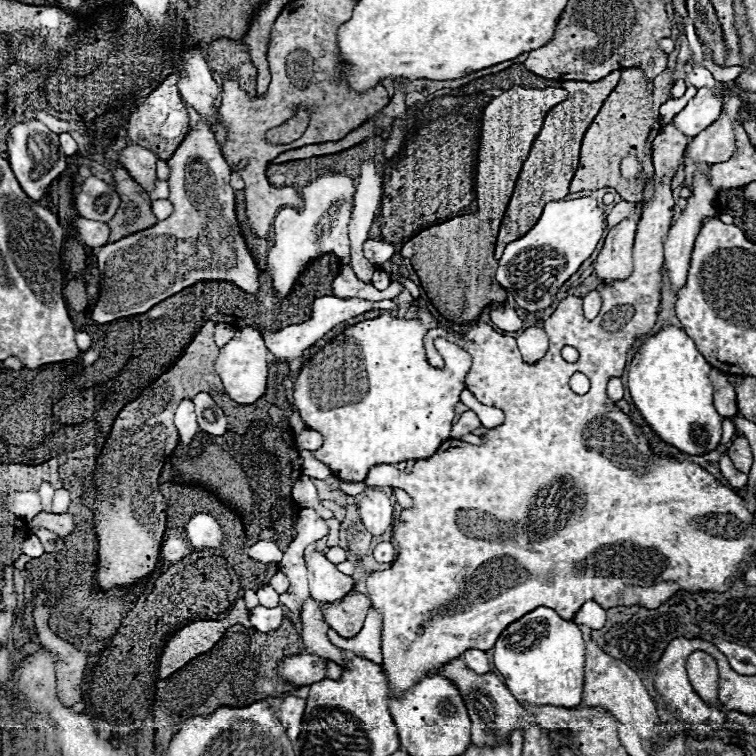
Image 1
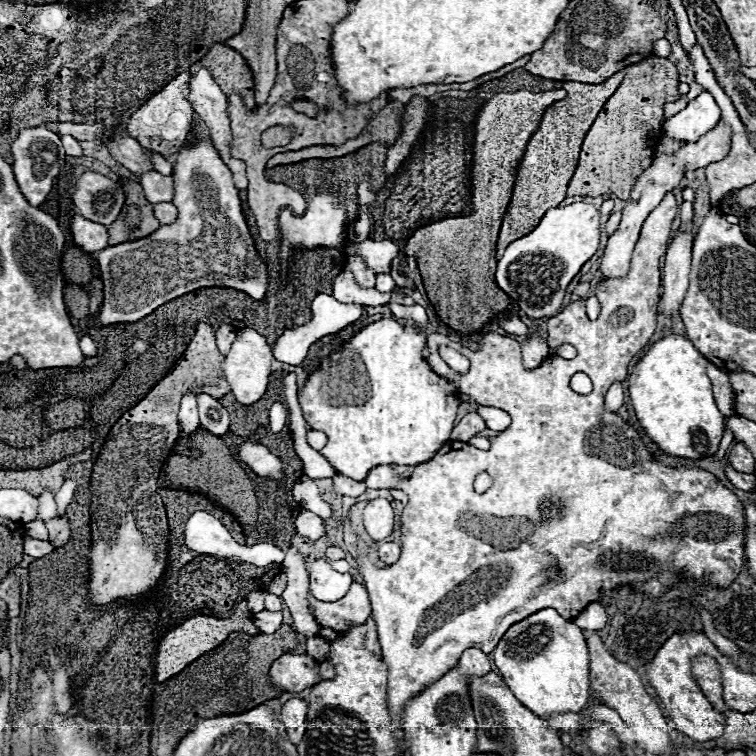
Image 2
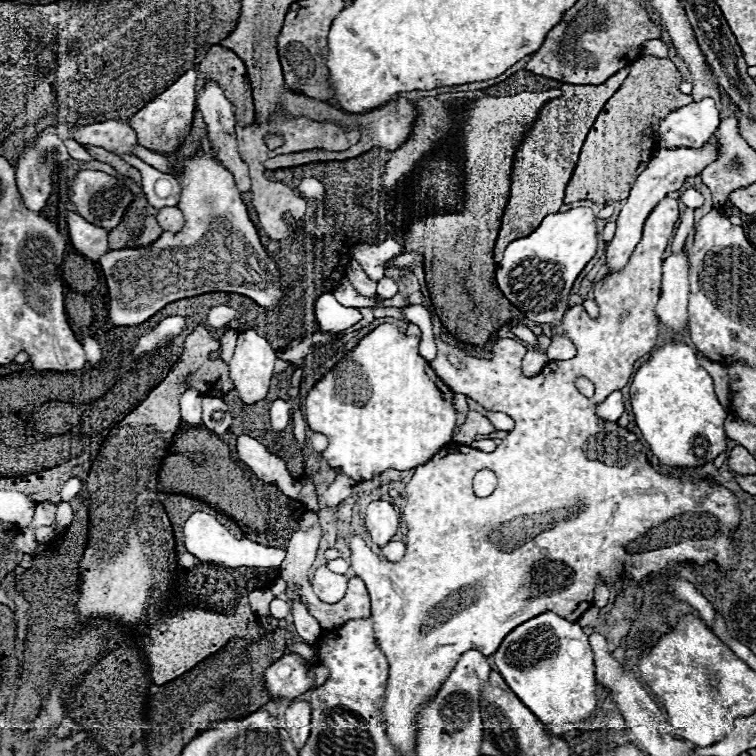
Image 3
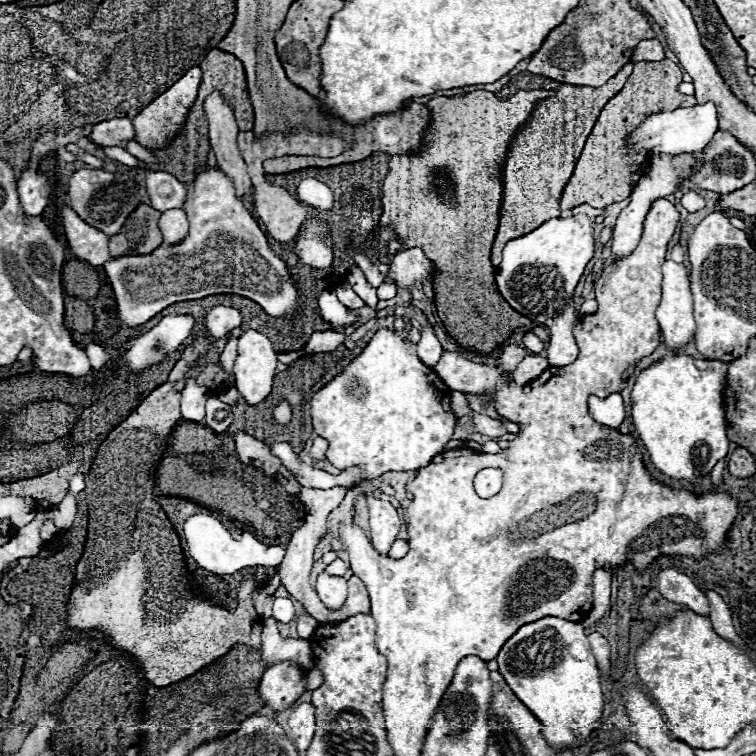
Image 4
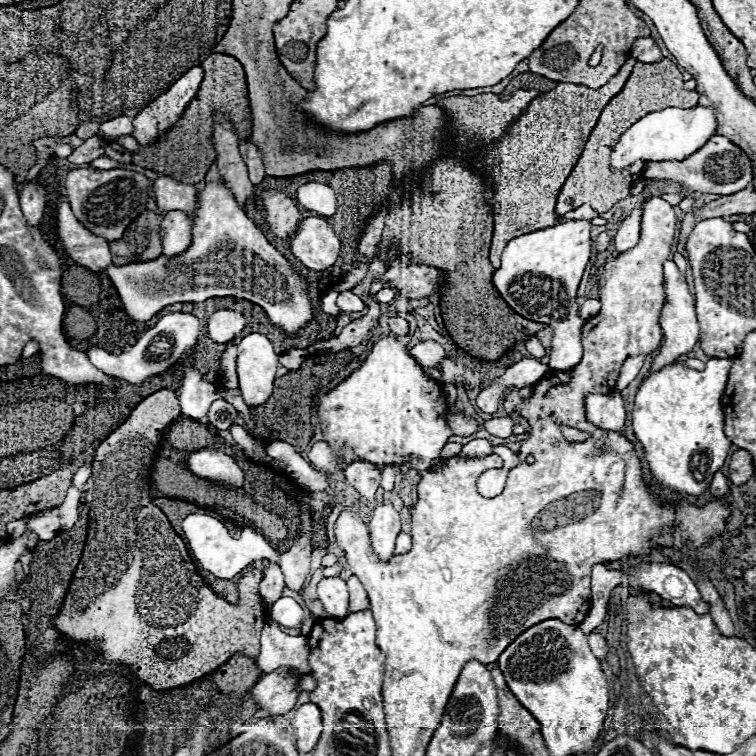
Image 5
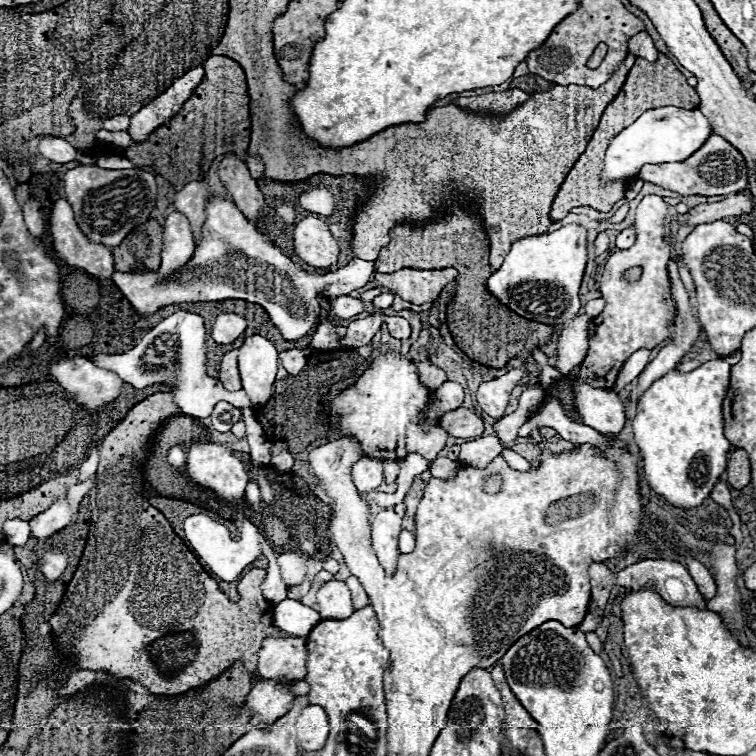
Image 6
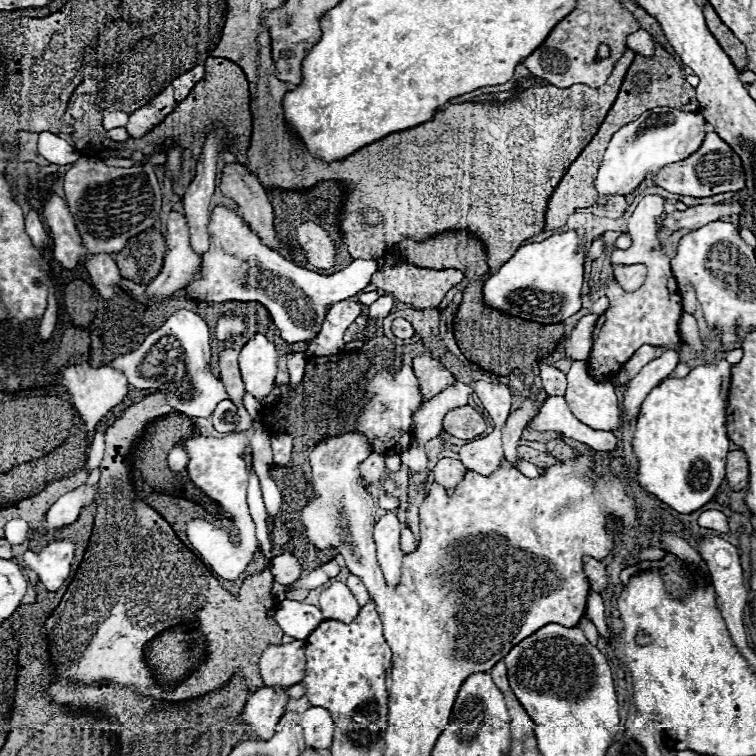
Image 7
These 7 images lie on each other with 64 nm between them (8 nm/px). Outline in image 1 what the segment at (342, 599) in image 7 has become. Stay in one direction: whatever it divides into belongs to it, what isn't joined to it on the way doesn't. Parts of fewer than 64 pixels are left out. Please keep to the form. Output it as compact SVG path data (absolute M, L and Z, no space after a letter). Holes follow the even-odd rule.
M306 552L306 568L308 568L308 584L310 596L324 602L334 602L346 596L354 588L354 580L336 570L322 552Z

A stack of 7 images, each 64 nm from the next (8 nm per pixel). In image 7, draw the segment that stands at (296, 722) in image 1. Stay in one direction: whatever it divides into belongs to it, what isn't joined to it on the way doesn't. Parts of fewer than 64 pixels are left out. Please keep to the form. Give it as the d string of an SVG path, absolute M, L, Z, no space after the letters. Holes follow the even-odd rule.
M322 706L308 708L300 718L300 728L304 734L304 744L308 748L324 750L330 746L334 722L326 708L322 708Z

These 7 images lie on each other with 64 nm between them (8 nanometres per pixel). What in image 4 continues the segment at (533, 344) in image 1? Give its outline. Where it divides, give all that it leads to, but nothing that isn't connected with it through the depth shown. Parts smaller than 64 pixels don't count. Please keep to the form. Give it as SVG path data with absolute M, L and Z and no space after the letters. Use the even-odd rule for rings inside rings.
M528 354L528 356L518 364L518 368L514 370L512 378L514 378L518 384L526 384L526 382L538 378L546 368L548 368L548 360L546 360L546 358L538 356L538 354Z

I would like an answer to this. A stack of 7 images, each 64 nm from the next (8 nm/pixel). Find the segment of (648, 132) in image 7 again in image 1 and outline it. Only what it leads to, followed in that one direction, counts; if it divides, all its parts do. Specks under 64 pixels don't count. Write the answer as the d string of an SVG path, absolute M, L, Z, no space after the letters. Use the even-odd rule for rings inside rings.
M700 88L686 108L674 116L674 124L680 132L694 138L698 132L706 130L714 120L718 120L720 110L722 102L718 96L710 88Z

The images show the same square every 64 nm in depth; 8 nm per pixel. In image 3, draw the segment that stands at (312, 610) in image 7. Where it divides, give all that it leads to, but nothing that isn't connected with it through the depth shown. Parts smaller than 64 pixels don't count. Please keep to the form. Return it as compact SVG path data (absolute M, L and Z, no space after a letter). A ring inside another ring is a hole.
M274 598L274 600L270 602L270 614L272 614L274 618L282 620L282 618L286 618L286 616L290 614L290 604L284 602L284 600L280 600L280 598Z

